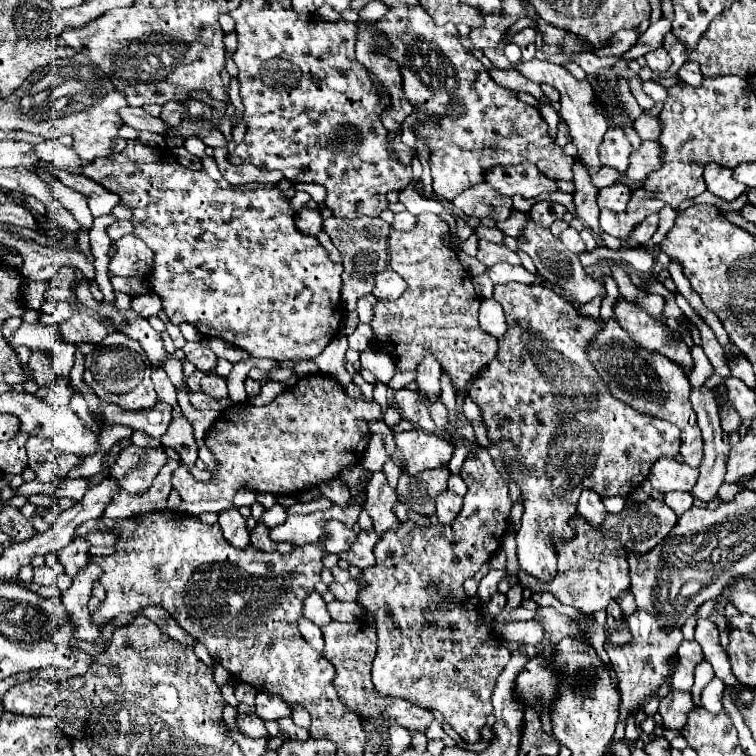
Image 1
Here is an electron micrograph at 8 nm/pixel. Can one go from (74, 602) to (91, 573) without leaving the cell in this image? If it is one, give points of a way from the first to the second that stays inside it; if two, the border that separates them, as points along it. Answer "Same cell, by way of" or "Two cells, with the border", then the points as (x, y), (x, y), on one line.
Same cell, by way of (80, 588)

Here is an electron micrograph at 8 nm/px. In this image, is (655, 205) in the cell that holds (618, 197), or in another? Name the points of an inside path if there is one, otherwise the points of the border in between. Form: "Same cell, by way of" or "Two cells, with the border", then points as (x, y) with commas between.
Two cells, with the border (600, 209), (607, 209), (621, 213), (628, 206), (633, 188)

